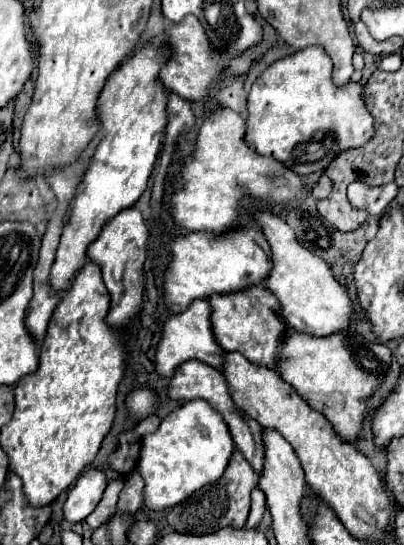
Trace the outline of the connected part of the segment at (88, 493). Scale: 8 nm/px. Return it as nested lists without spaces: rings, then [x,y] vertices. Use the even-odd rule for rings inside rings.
[[[91,467],[89,471],[85,471],[69,491],[69,497],[63,505],[65,519],[71,523],[83,521],[101,501],[105,487],[107,487],[107,475],[103,469]]]

